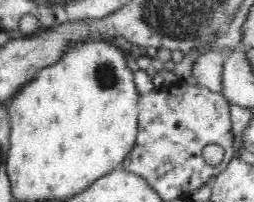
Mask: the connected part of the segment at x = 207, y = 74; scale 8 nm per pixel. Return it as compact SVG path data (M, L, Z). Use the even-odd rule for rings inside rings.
M219 50L208 51L196 58L192 65L192 76L198 85L221 94L222 69L225 53Z

